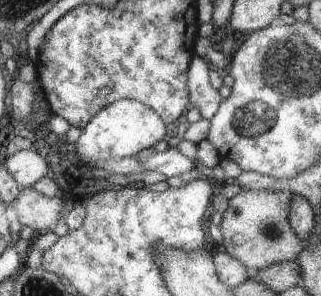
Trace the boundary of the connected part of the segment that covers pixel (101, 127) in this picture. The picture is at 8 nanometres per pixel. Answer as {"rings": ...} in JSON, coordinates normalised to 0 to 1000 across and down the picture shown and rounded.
{"rings":[[[374,334],[315,372],[268,432],[237,480],[237,503],[268,547],[336,544],[340,537],[383,537],[424,530],[430,520],[474,514],[474,493],[495,473],[517,473],[523,432],[511,402],[445,345],[411,334]]]}

